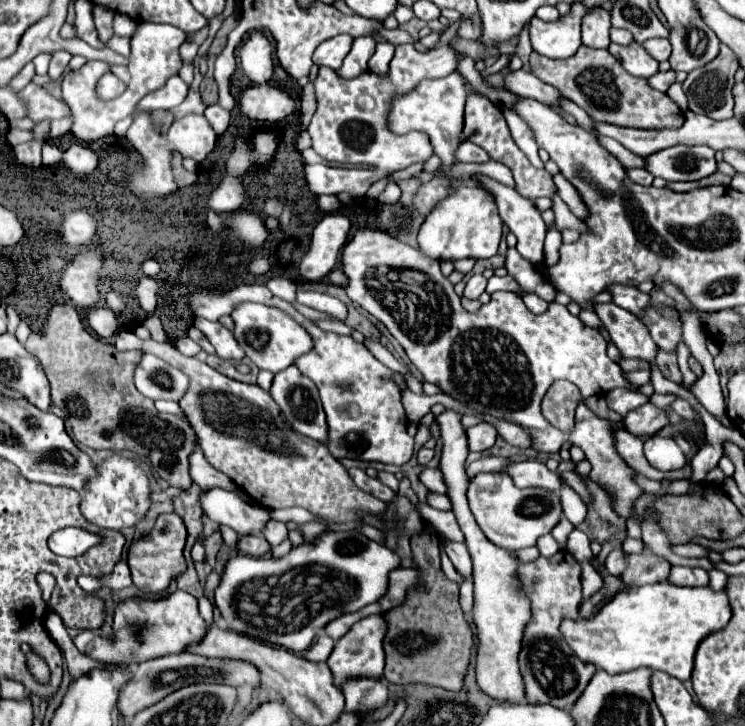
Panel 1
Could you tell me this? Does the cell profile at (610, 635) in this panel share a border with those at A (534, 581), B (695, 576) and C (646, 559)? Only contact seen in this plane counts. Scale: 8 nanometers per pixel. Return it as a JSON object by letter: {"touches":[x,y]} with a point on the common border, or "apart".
{"A":{"touches":[571,646]},"B":{"touches":[686,585]},"C":{"touches":[645,584]}}

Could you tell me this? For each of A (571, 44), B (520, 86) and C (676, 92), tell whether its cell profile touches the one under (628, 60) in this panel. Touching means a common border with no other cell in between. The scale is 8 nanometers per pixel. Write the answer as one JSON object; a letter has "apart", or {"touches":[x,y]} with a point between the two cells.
{"A":"apart","B":"apart","C":"apart"}

